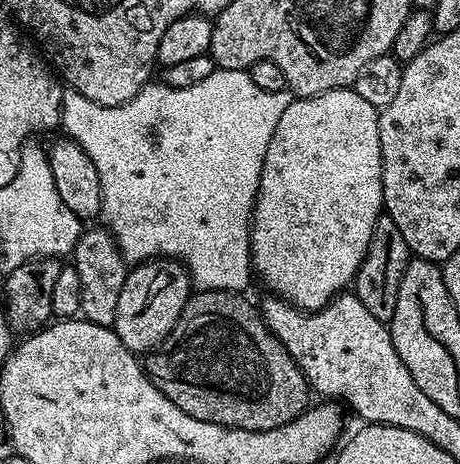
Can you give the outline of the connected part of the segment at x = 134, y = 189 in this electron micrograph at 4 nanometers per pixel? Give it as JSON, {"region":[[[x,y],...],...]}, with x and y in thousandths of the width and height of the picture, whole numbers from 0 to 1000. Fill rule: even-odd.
{"region":[[[470,147],[452,168],[441,168],[407,188],[376,188],[361,177],[324,177],[280,220],[263,228],[220,228],[185,211],[185,203],[161,194],[137,200],[133,235],[133,276],[139,276],[152,300],[165,302],[196,347],[211,358],[211,375],[220,384],[220,418],[224,420],[222,472],[241,511],[254,522],[259,545],[278,565],[309,565],[330,556],[370,556],[389,563],[415,597],[415,610],[433,625],[489,625],[491,629],[530,627],[543,603],[550,603],[546,573],[546,455],[554,450],[559,409],[567,392],[567,358],[576,349],[576,330],[585,323],[585,304],[602,276],[611,248],[641,213],[630,192],[611,196],[570,194],[550,179],[543,153],[535,149]]]}

